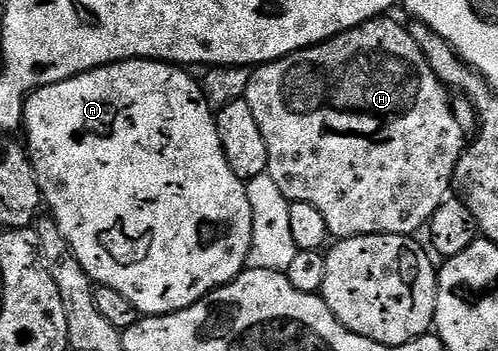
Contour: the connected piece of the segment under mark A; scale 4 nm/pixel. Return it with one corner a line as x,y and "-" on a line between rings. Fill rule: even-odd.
127,59
95,67
54,85
37,87
24,101
22,131
28,134
26,150
38,177
47,210
55,219
58,229
62,229
62,237
66,237
74,257
78,257
82,269
86,269
93,284
118,289
118,293
122,293
122,297
126,297
126,301
130,301
130,305
134,305
141,316
169,315
194,305
245,270
248,255
254,250
250,197
246,197
245,180
238,178
234,169
230,169
222,141
218,141
216,116
199,82
195,78
192,80
184,71
187,70
183,66
161,63
159,59

